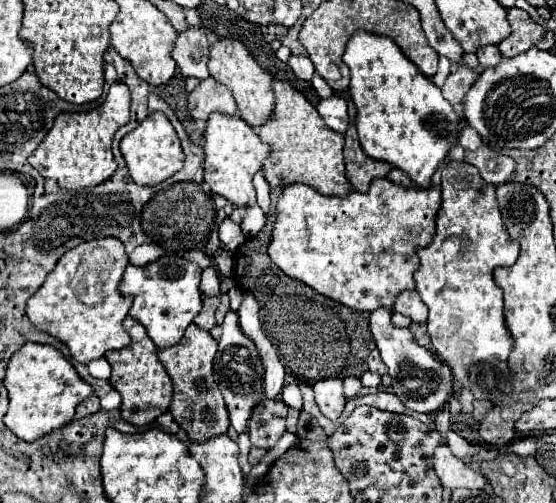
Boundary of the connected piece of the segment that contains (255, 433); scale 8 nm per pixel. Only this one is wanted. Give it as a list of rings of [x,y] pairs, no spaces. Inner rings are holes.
[[[279,399],[261,401],[249,419],[249,437],[253,447],[271,449],[277,439],[285,433],[285,417],[287,417],[287,405]]]

